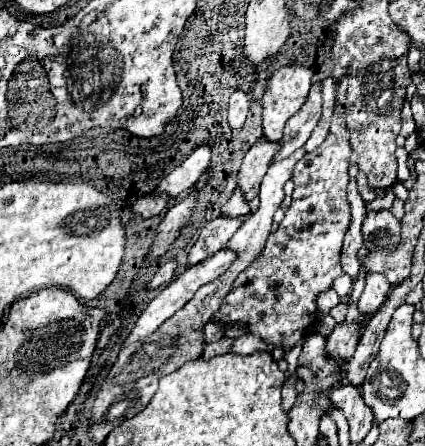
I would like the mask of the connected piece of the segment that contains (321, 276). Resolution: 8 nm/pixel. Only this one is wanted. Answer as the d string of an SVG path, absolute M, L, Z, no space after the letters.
M338 103L326 141L316 151L306 153L294 167L292 205L278 231L268 237L262 255L236 279L214 321L246 323L252 335L284 351L304 339L318 317L316 297L328 291L332 281L342 275L340 251L350 223L350 203L346 199L350 153L350 135L342 117L342 103Z

